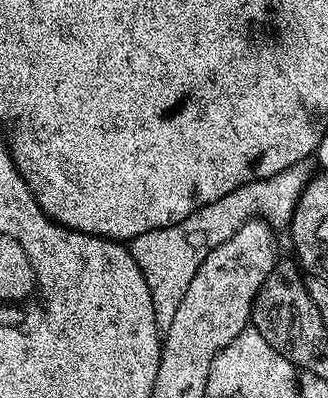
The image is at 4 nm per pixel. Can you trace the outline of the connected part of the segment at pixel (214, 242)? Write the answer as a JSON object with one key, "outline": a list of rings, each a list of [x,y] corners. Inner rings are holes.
{"outline":[[[306,162],[293,164],[272,178],[254,180],[251,184],[232,190],[232,194],[224,194],[224,198],[188,214],[184,222],[176,222],[160,230],[148,230],[148,234],[140,234],[129,241],[132,258],[140,268],[144,282],[148,284],[148,294],[152,296],[152,310],[159,329],[172,326],[172,318],[192,278],[196,278],[196,270],[200,270],[204,258],[208,258],[216,246],[228,242],[228,238],[232,238],[232,234],[236,234],[244,222],[260,219],[275,230],[289,229],[300,194],[306,189],[312,175],[309,166]]]}

